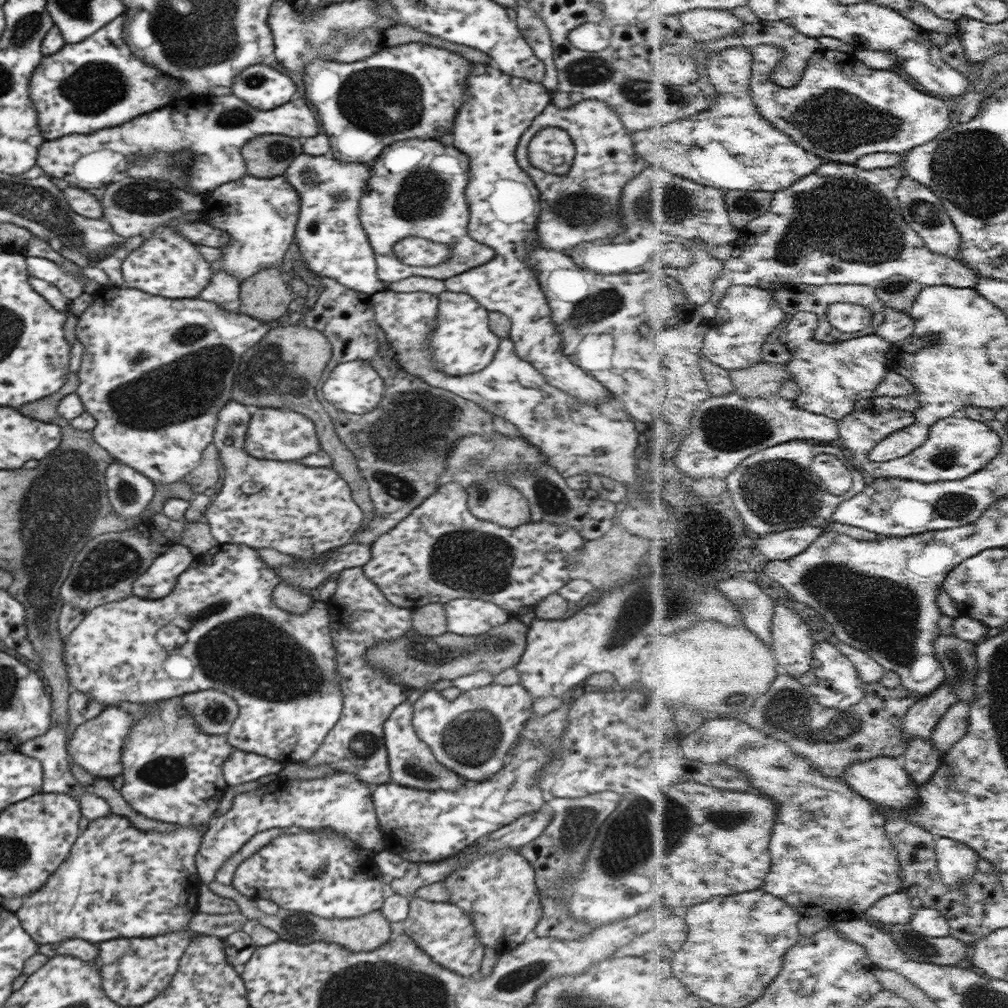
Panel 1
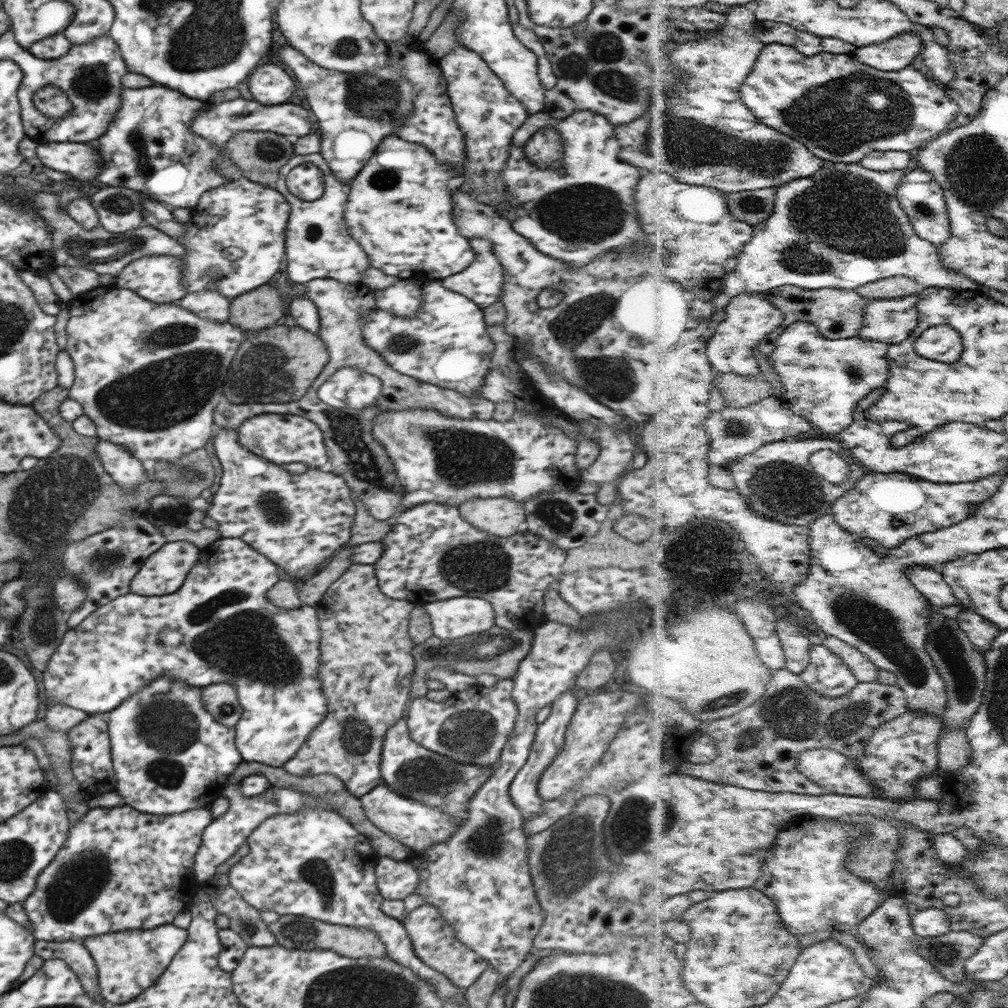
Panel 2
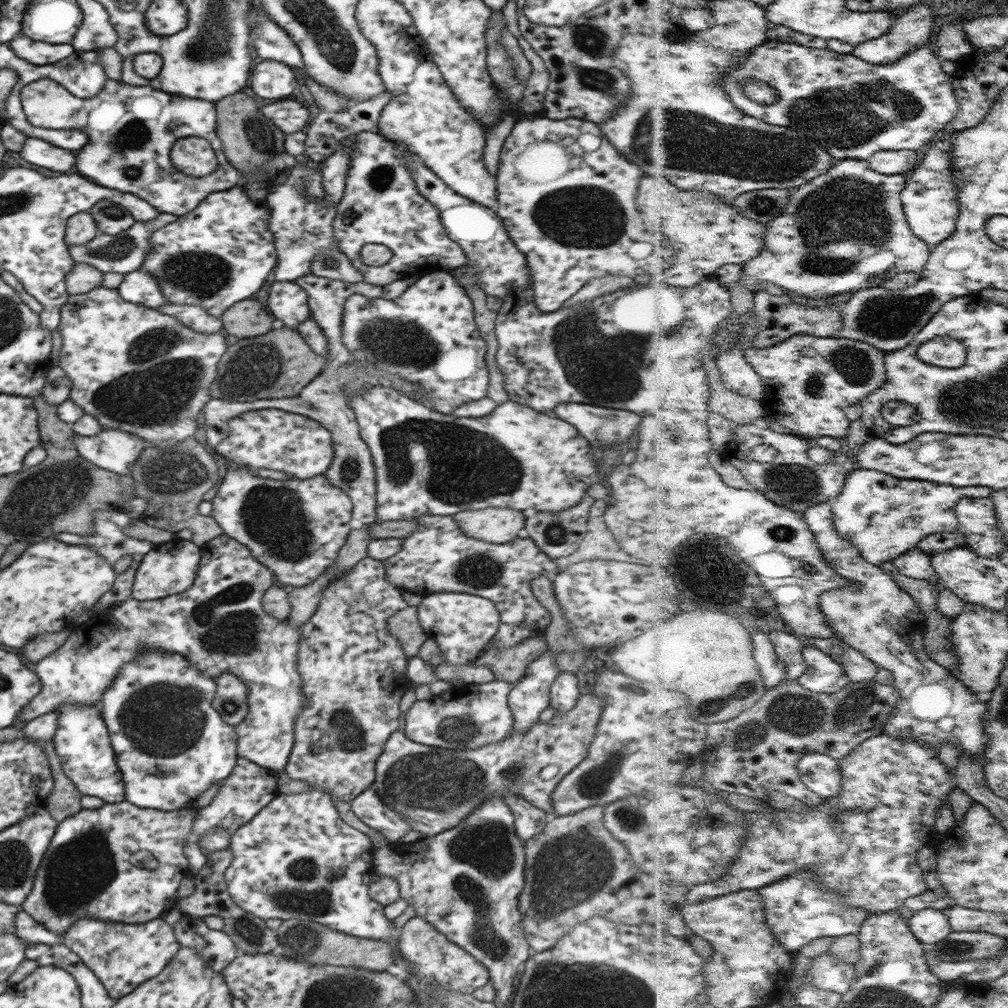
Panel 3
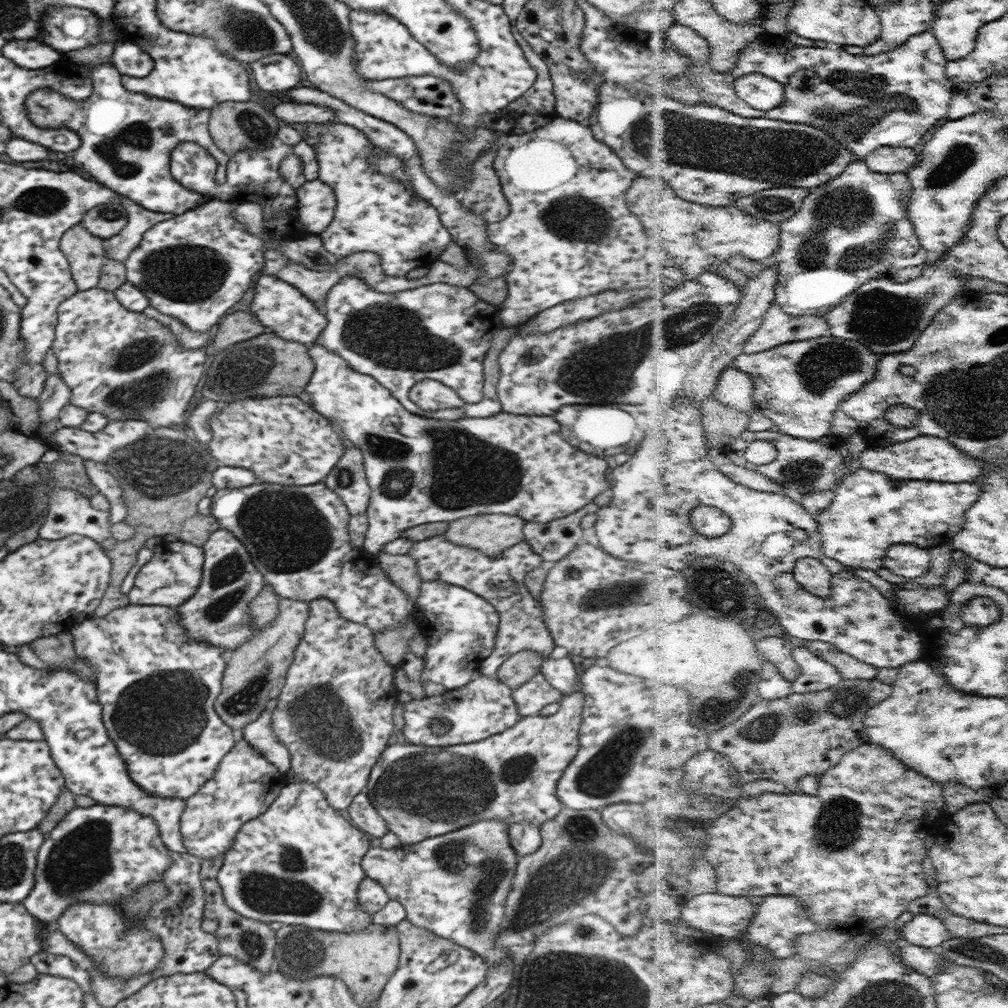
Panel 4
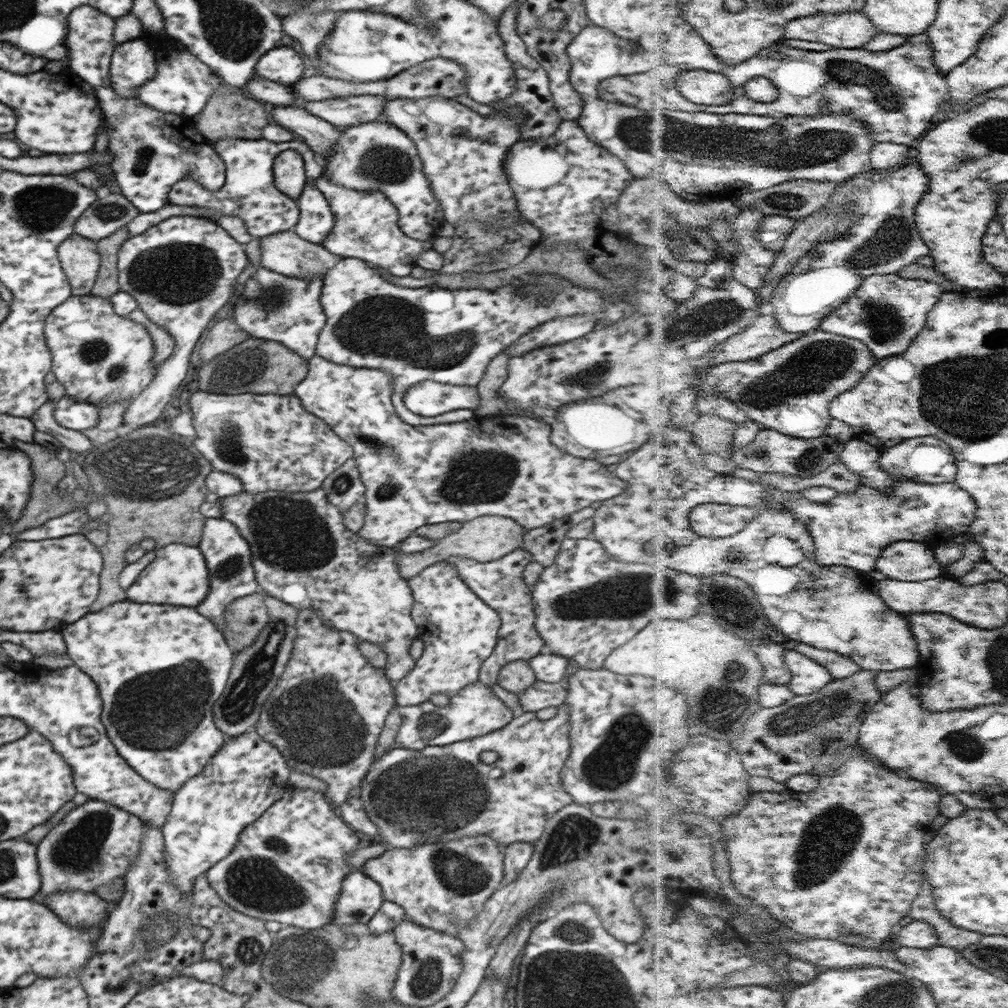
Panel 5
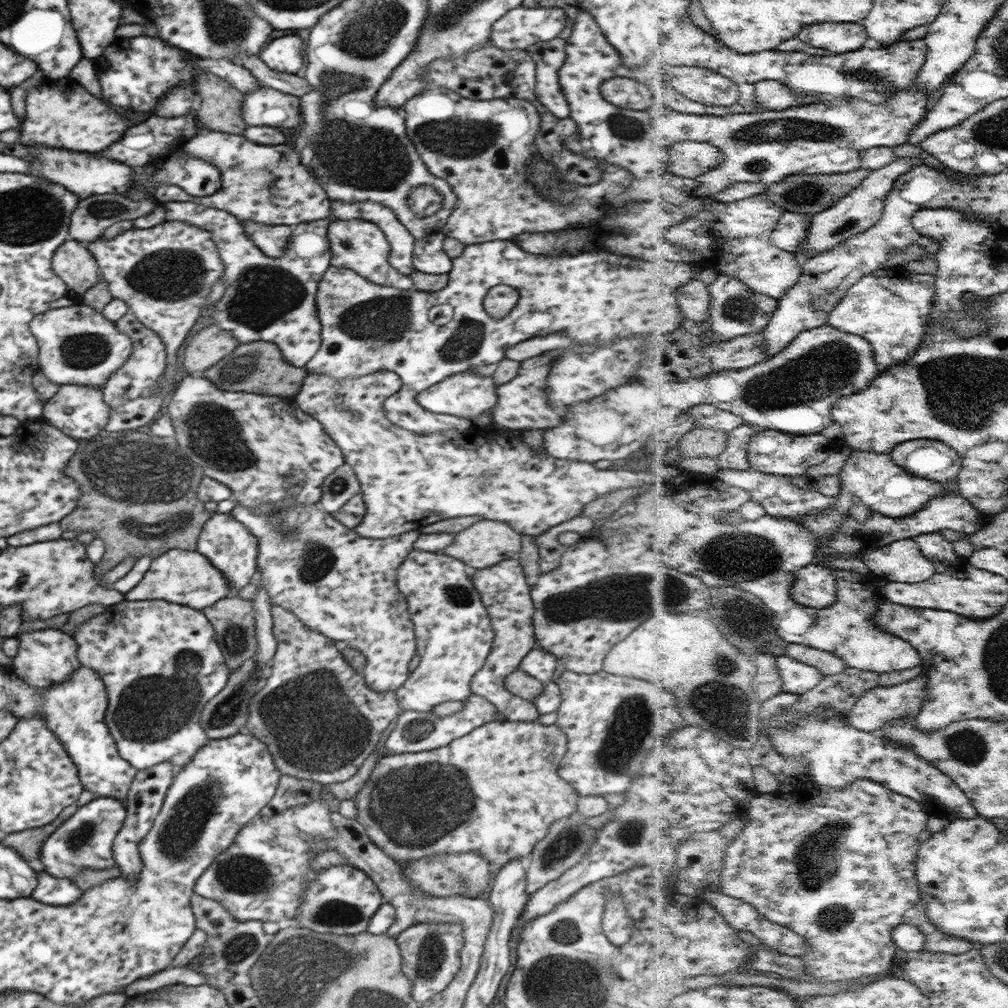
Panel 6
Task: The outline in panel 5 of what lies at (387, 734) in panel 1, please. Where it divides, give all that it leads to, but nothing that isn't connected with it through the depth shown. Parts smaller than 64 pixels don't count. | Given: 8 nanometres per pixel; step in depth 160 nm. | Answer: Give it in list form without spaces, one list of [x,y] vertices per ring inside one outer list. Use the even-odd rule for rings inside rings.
[[[563,702],[549,720],[537,720],[535,713],[524,712],[504,727],[469,740],[467,744],[475,748],[475,754],[485,751],[497,754],[497,759],[490,765],[479,762],[471,764],[455,756],[421,758],[419,750],[406,750],[395,745],[369,765],[360,780],[360,793],[357,795],[367,818],[378,829],[380,842],[388,848],[413,848],[424,843],[486,834],[501,850],[512,842],[533,843],[543,832],[546,820],[573,802],[563,790],[559,774],[570,753],[568,718],[567,705]],[[489,768],[499,768],[501,778],[483,778]]]

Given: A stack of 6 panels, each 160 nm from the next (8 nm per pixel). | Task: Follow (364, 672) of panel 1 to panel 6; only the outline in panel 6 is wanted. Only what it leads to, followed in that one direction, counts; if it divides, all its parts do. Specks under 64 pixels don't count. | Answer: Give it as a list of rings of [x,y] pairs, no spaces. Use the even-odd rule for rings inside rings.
[[[270,608],[272,634],[276,650],[271,660],[269,676],[249,700],[245,728],[270,753],[281,775],[298,779],[309,778],[320,785],[347,780],[374,750],[381,731],[400,713],[394,691],[375,692],[367,688],[364,673],[357,674],[340,655],[341,645],[310,630],[287,610]]]

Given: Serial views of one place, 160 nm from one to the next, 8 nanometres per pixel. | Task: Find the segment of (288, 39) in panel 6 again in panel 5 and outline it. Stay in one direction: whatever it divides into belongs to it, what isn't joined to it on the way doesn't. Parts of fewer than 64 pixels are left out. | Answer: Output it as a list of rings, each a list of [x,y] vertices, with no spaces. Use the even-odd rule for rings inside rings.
[[[277,45],[264,52],[255,63],[254,75],[276,82],[280,85],[291,86],[301,78],[303,60],[293,48]]]

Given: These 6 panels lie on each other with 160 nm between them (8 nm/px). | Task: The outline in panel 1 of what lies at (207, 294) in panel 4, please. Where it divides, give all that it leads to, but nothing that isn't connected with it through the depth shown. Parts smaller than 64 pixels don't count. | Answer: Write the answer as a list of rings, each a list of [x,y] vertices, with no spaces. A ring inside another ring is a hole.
[[[246,174],[207,192],[201,211],[207,214],[205,223],[228,236],[228,241],[218,248],[221,260],[210,264],[212,270],[227,271],[227,275],[242,281],[261,270],[278,267],[285,250],[294,240],[300,206],[299,195],[282,175],[260,179]]]

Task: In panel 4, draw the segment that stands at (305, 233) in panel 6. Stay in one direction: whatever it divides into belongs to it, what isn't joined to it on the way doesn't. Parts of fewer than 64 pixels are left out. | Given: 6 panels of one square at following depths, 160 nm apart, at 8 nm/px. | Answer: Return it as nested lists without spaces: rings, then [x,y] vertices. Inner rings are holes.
[[[306,180],[296,194],[296,212],[300,226],[307,234],[318,235],[331,222],[335,195],[321,180]],[[259,274],[254,285],[249,312],[264,328],[263,332],[272,332],[283,340],[292,340],[303,344],[306,349],[311,348],[312,343],[317,341],[319,333],[326,325],[323,311],[313,305],[295,287],[289,286],[276,276]]]

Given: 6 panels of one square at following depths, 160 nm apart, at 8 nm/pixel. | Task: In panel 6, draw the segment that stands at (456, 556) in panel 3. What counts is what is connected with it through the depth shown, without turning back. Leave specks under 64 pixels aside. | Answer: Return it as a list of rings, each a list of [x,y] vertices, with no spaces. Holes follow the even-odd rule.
[[[516,556],[500,560],[493,566],[470,570],[470,576],[475,590],[479,593],[480,601],[487,610],[489,623],[495,633],[491,650],[485,657],[483,666],[471,678],[470,694],[481,696],[492,704],[502,720],[511,722],[536,720],[539,714],[533,703],[511,694],[504,687],[504,679],[507,675],[511,675],[511,672],[519,668],[520,660],[527,652],[536,648],[532,626],[534,609],[530,599],[530,581],[523,574]]]

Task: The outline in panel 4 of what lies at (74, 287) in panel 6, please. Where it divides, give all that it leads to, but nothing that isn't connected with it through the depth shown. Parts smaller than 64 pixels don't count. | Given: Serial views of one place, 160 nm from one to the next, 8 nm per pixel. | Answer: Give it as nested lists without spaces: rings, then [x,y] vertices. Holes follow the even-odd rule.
[[[80,223],[66,230],[60,238],[58,249],[67,259],[70,277],[77,291],[95,287],[104,264],[102,239],[89,234]]]

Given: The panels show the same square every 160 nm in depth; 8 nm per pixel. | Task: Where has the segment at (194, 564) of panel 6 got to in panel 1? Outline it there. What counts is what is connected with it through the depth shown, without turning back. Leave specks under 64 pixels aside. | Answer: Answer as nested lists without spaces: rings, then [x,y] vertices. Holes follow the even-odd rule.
[[[171,544],[134,580],[132,594],[149,600],[163,598],[172,591],[177,577],[193,559],[194,555],[186,546]]]

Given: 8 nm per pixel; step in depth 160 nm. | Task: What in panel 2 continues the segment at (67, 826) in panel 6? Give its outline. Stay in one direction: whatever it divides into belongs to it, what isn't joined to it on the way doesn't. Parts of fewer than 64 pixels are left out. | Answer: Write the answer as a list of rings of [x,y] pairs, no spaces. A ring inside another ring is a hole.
[[[121,804],[111,808],[92,808],[89,809],[81,819],[72,822],[67,831],[66,839],[62,847],[55,853],[51,862],[37,876],[37,883],[31,894],[22,900],[22,907],[30,922],[30,930],[34,940],[44,941],[78,941],[87,937],[102,935],[110,932],[147,930],[164,924],[169,924],[176,914],[187,909],[192,904],[192,898],[196,894],[198,884],[192,869],[194,856],[200,845],[200,836],[203,829],[212,821],[210,811],[203,808],[194,808],[185,812],[178,812],[174,815],[152,815],[137,812],[134,808]]]

